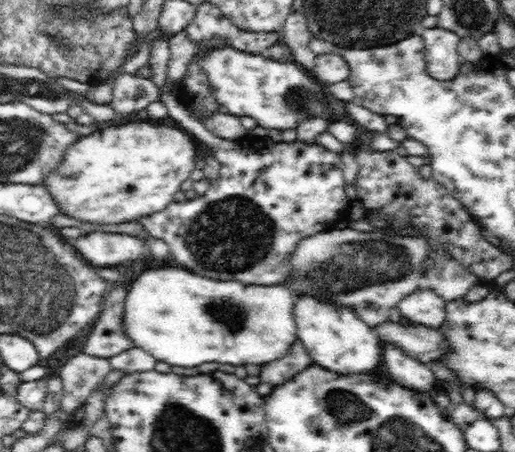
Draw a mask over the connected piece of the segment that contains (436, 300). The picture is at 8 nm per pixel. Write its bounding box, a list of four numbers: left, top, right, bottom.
[397,289,446,329]

